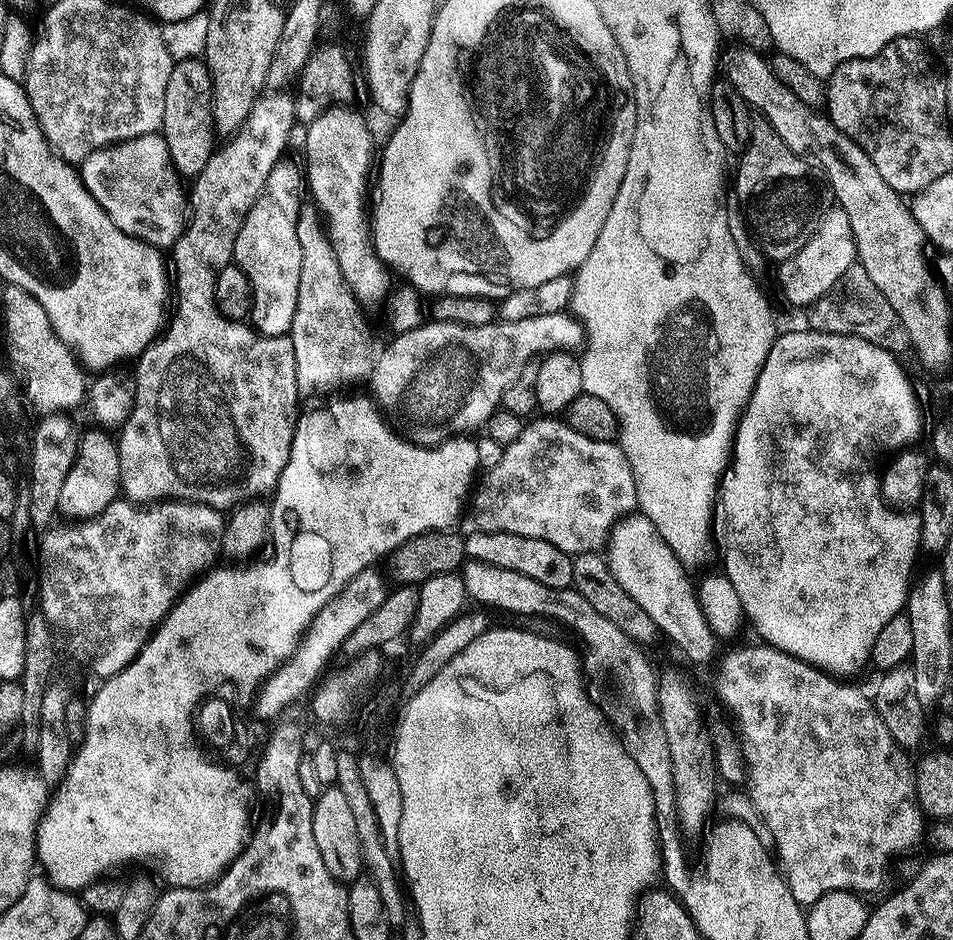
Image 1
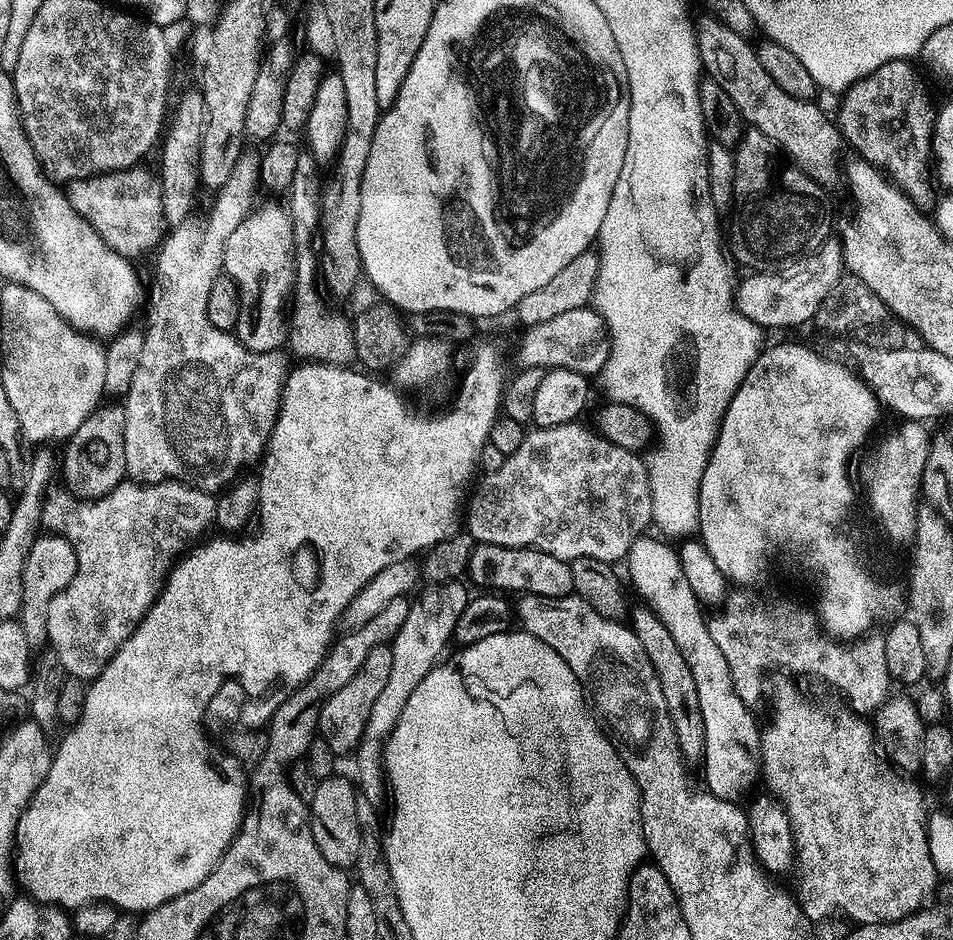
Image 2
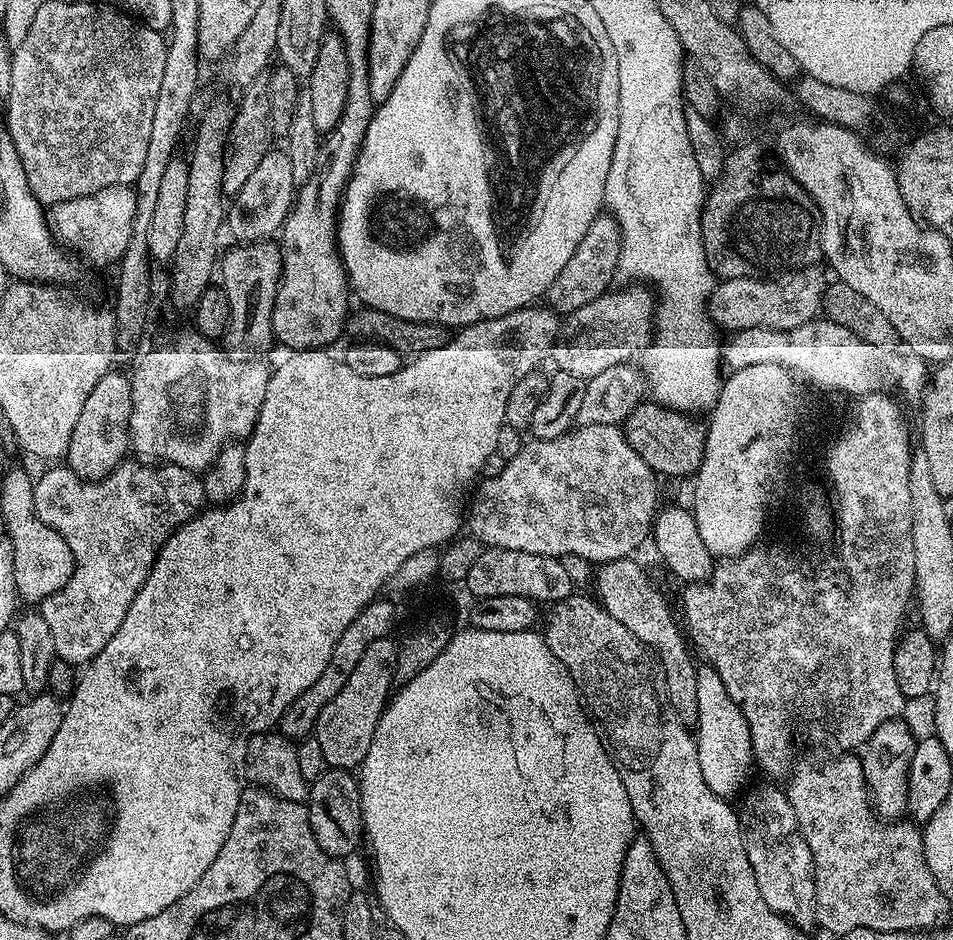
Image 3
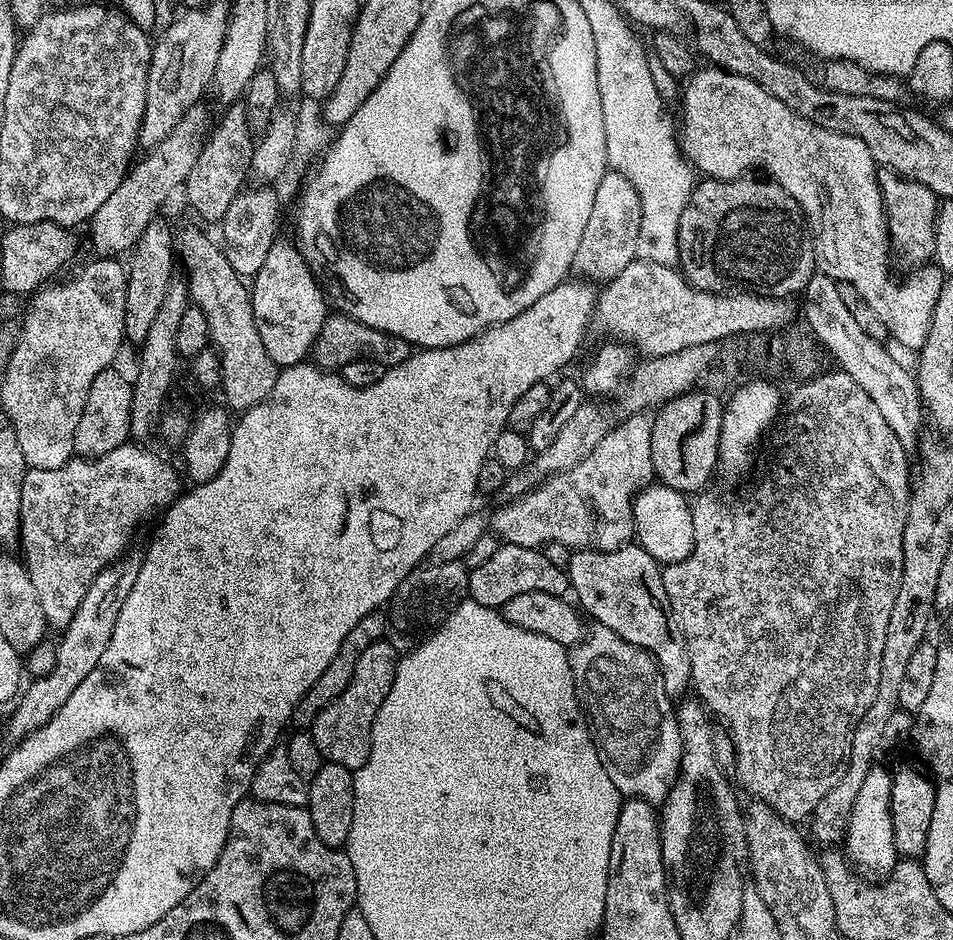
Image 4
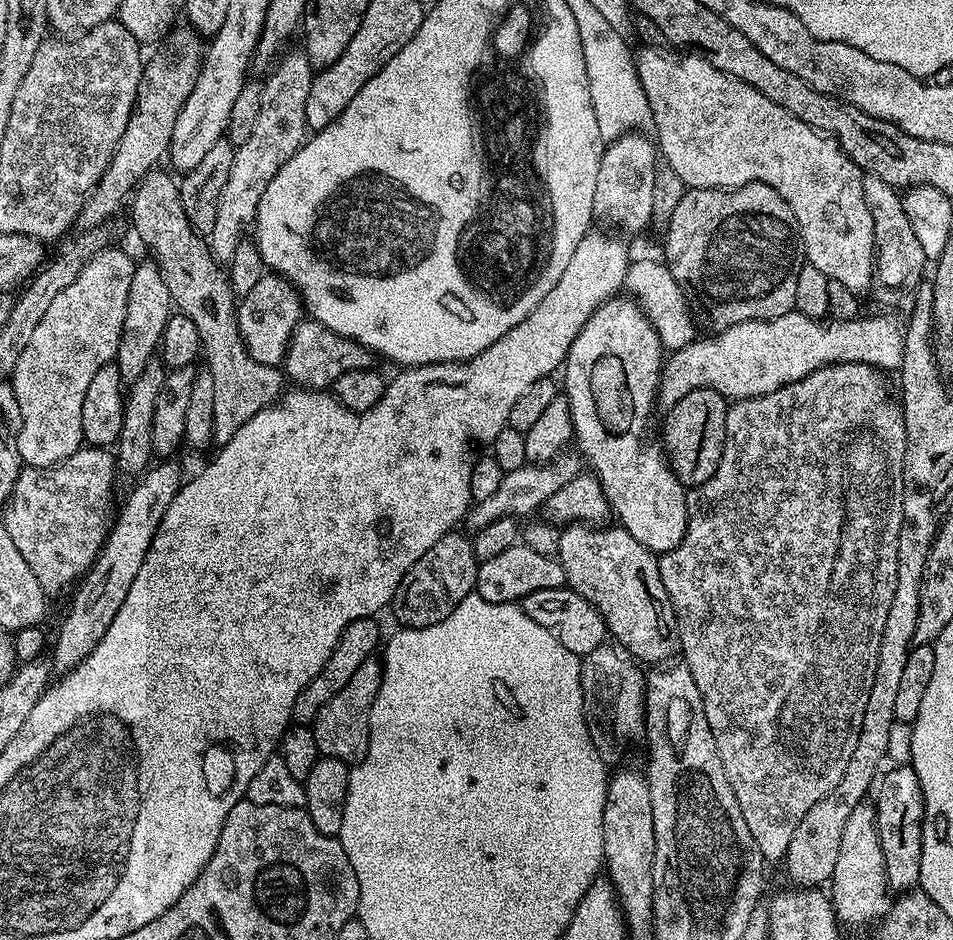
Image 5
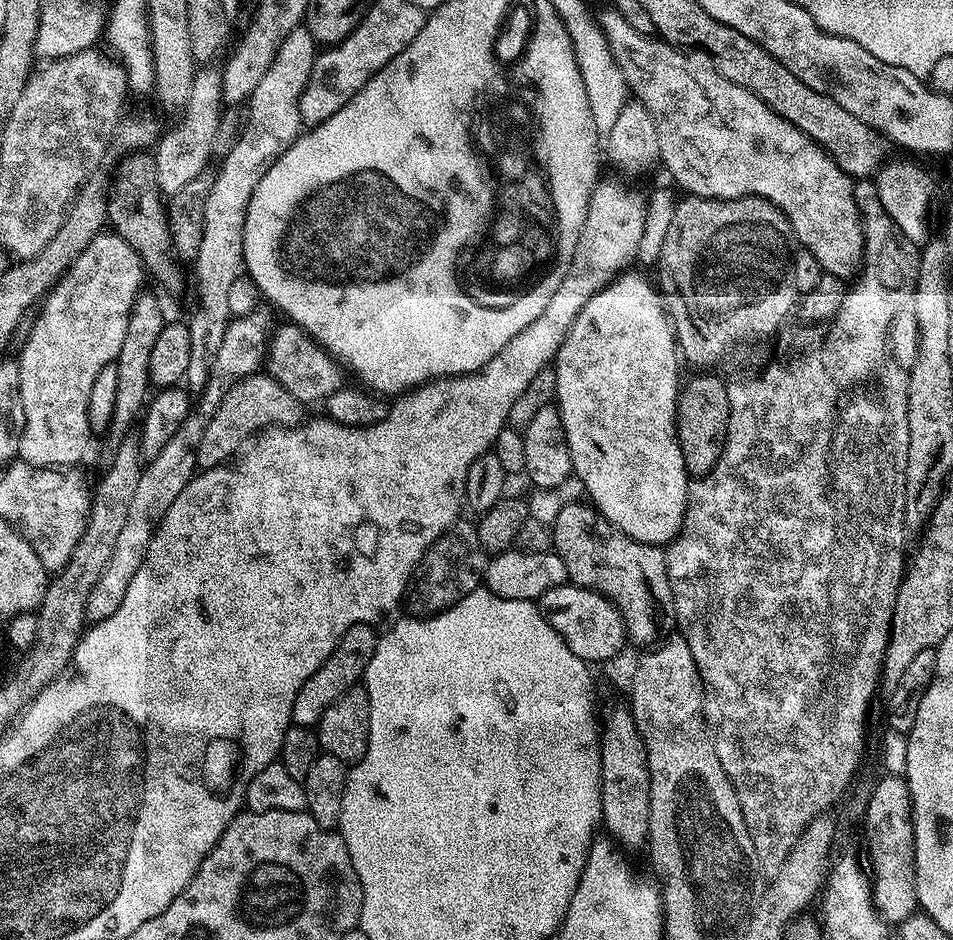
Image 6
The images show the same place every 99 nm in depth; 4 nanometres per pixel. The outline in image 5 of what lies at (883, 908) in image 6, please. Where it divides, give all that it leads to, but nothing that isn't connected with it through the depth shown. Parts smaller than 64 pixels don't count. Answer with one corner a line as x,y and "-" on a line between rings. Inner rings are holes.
911,766
889,768
889,772
885,771
879,781
880,793
874,797
876,825
882,842
882,858
886,862
888,887
893,893
903,894
920,883
924,794
918,774

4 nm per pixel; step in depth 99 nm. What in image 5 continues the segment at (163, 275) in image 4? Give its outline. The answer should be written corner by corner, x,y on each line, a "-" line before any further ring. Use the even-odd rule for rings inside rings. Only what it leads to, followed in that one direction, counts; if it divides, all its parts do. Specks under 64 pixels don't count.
151,258
137,263
130,278
130,294
126,294
126,318
122,326
122,334
118,342
115,363
122,374
125,385
131,386
142,370
146,370
149,361
154,358
160,347
162,330
166,330
166,322
174,311
170,298
170,290
166,290
166,282
162,278
159,266

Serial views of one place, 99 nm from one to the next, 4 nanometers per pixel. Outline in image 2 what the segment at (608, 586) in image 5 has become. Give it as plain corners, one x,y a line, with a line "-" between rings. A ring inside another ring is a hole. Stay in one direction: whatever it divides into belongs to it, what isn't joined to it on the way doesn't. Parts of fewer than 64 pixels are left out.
633,607
630,612
630,627
642,642
642,650
650,658
654,666
654,674
658,674
658,682
662,682
662,698
666,698
666,710
670,714
670,722
674,722
674,734
678,738
680,753
685,761
692,762
705,755
706,733
702,726
702,706
698,698
698,690
694,687
694,674
690,674
690,666
686,666
686,658
682,658
682,650
678,650
678,642
674,642
674,634
652,613
651,607

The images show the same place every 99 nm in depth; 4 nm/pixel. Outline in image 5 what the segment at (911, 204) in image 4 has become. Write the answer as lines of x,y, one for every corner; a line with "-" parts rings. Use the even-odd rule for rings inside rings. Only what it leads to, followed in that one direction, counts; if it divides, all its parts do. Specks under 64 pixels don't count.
868,174
864,177
864,193
866,204
870,206
870,214
874,218
874,234
876,235
876,267
874,280
884,288
912,288
921,283
920,275
924,272
926,261
924,251
914,234
914,226
910,226
910,218
904,209
901,193
893,185
882,178

